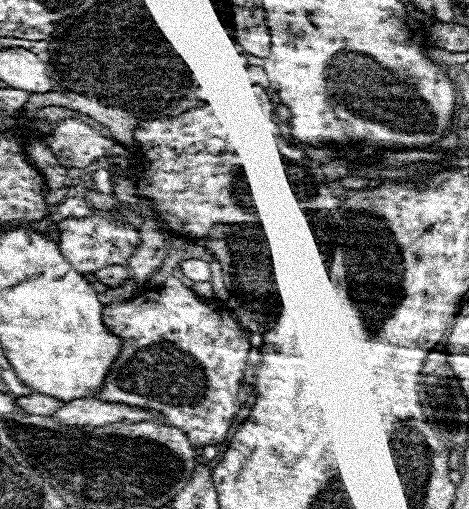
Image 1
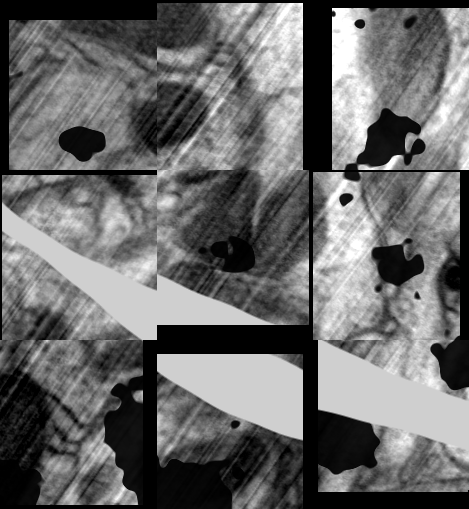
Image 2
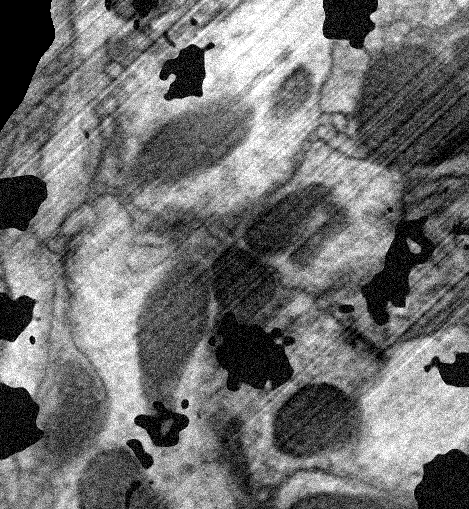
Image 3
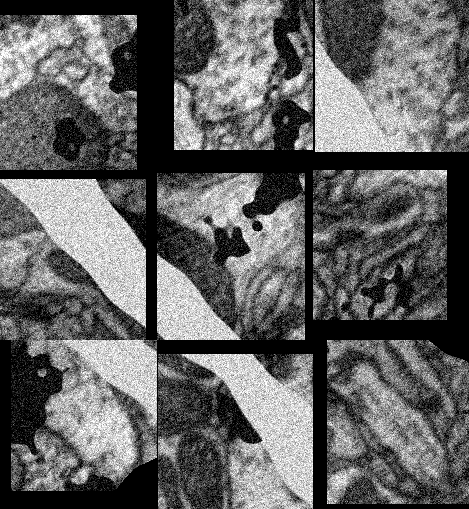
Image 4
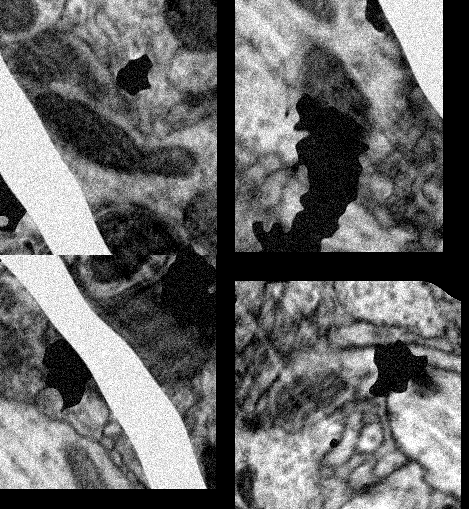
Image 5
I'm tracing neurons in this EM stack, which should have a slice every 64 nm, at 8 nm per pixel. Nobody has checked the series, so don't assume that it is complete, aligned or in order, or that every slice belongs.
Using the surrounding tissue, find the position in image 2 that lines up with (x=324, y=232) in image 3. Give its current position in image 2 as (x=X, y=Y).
(x=115, y=334)

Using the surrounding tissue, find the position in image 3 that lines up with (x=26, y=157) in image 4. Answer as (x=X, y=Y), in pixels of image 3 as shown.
(x=433, y=119)

